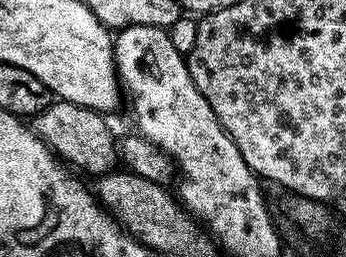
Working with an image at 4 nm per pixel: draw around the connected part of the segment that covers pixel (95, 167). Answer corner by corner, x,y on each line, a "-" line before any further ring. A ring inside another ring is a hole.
54,100
31,119
30,129
51,148
61,162
77,171
85,170
91,176
99,176
113,173
118,166
118,138
117,135
112,135
104,118
107,117
99,110
91,110
73,102

